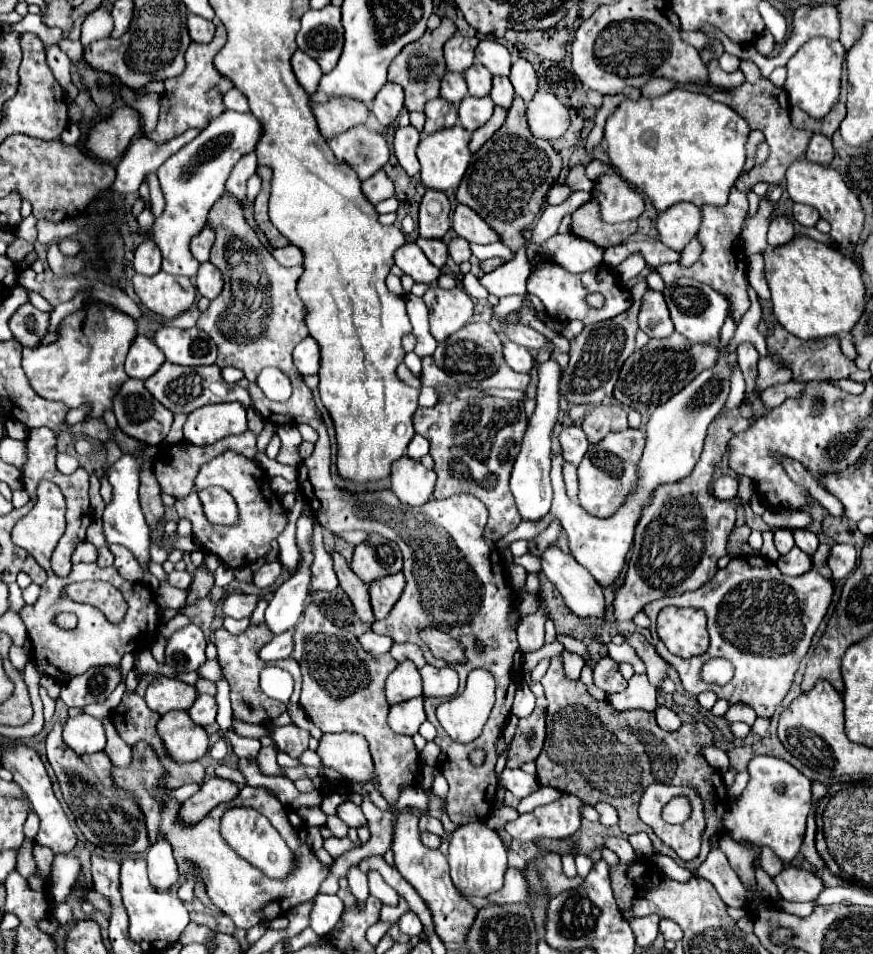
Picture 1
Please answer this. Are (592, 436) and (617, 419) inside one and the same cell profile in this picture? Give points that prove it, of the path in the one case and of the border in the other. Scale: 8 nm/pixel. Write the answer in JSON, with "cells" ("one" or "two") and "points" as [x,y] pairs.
{"cells":"one","points":[[595,436],[606,425]]}

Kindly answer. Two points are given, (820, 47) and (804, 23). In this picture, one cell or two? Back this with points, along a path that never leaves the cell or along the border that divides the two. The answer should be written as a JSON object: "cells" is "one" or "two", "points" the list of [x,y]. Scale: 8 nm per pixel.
{"cells":"two","points":[[786,67],[787,62],[795,55],[795,52],[797,52],[797,50],[810,39],[819,36],[826,36],[827,38],[833,40],[839,39]]}

